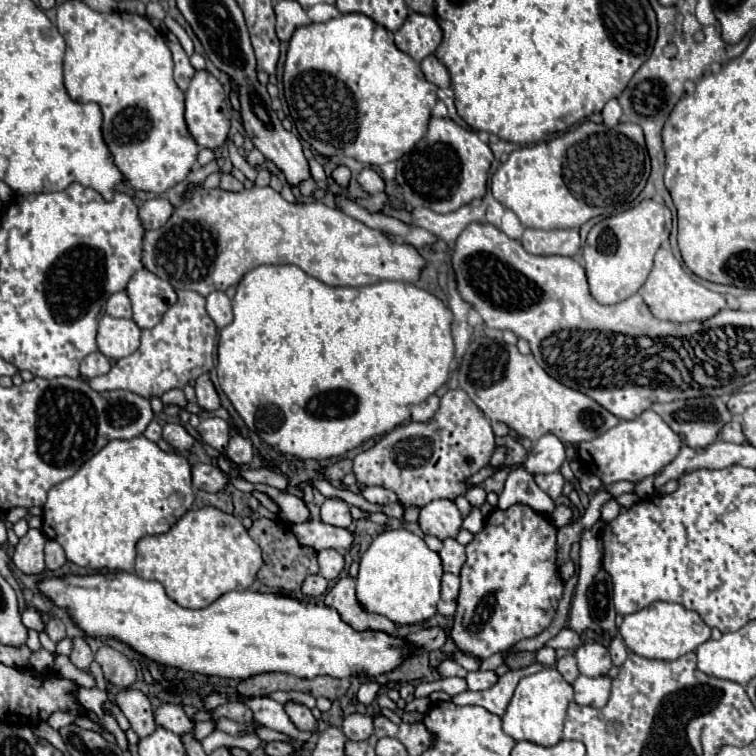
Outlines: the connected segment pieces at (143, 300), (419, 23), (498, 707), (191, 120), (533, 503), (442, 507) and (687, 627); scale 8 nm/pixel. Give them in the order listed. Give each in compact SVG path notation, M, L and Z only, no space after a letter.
M140 269L128 281L126 293L132 301L134 321L140 329L150 329L162 319L162 315L176 303L176 291L166 279L150 273L148 269Z
M410 13L404 25L394 33L396 47L410 55L414 61L422 61L432 55L442 41L442 29L430 15Z
M534 663L534 665L528 665L528 667L518 669L518 671L508 671L498 679L498 683L494 687L484 689L484 691L464 691L464 693L456 695L452 701L456 705L480 705L494 715L504 715L518 681L522 677L526 677L530 673L538 673L542 669L544 667L540 663Z
M206 69L196 71L192 77L192 83L186 91L186 123L188 123L188 129L194 137L194 141L200 147L208 147L208 149L220 147L228 137L230 117L232 117L232 109L230 109L230 103L226 99L226 93L224 93L220 81Z
M516 467L506 479L506 487L498 499L498 507L506 511L508 507L522 503L540 515L550 515L554 511L554 501L536 485L534 477L524 469Z
M438 499L420 509L418 523L424 535L434 535L444 541L448 537L458 535L458 531L462 529L462 515L452 501Z
M658 601L654 605L644 607L638 613L626 615L618 631L630 651L648 659L662 659L662 661L678 659L710 639L710 627L700 619L696 611L690 611L680 603L666 603L666 601Z

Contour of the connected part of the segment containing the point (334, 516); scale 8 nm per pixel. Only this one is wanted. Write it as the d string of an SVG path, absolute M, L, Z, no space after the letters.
M326 499L320 507L320 519L322 523L334 525L334 527L348 527L352 523L348 505L342 499Z

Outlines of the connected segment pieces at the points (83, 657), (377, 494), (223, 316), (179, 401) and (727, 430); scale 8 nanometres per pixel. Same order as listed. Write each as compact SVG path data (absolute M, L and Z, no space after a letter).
M86 643L86 647L84 647L84 645L82 645L82 647L78 647L78 657L76 657L76 665L78 665L78 667L80 667L82 671L86 671L86 673L88 673L88 667L90 667L92 659L94 659L94 655L92 655L92 651L90 651L88 643Z
M366 487L360 491L362 497L370 503L378 503L378 505L392 505L398 501L398 497L394 495L394 491L384 489L384 487Z
M214 291L206 297L206 311L218 329L226 327L232 321L232 305L226 293L222 291Z
M172 389L172 391L168 391L168 393L162 395L162 403L164 403L164 407L178 405L180 409L186 409L188 401L186 401L186 397L184 397L184 393L180 389Z
M732 421L732 423L728 423L722 431L720 431L720 439L722 441L732 441L732 443L748 443L748 439L744 437L744 433L742 433L742 427L740 427L740 423L736 423L736 421Z

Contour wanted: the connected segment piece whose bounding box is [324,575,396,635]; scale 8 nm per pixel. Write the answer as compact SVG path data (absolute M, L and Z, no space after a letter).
M342 577L324 597L326 607L334 607L342 621L348 623L356 631L384 631L388 635L396 633L396 625L380 615L368 613L362 609L362 605L356 601L354 593L354 579L352 577Z

